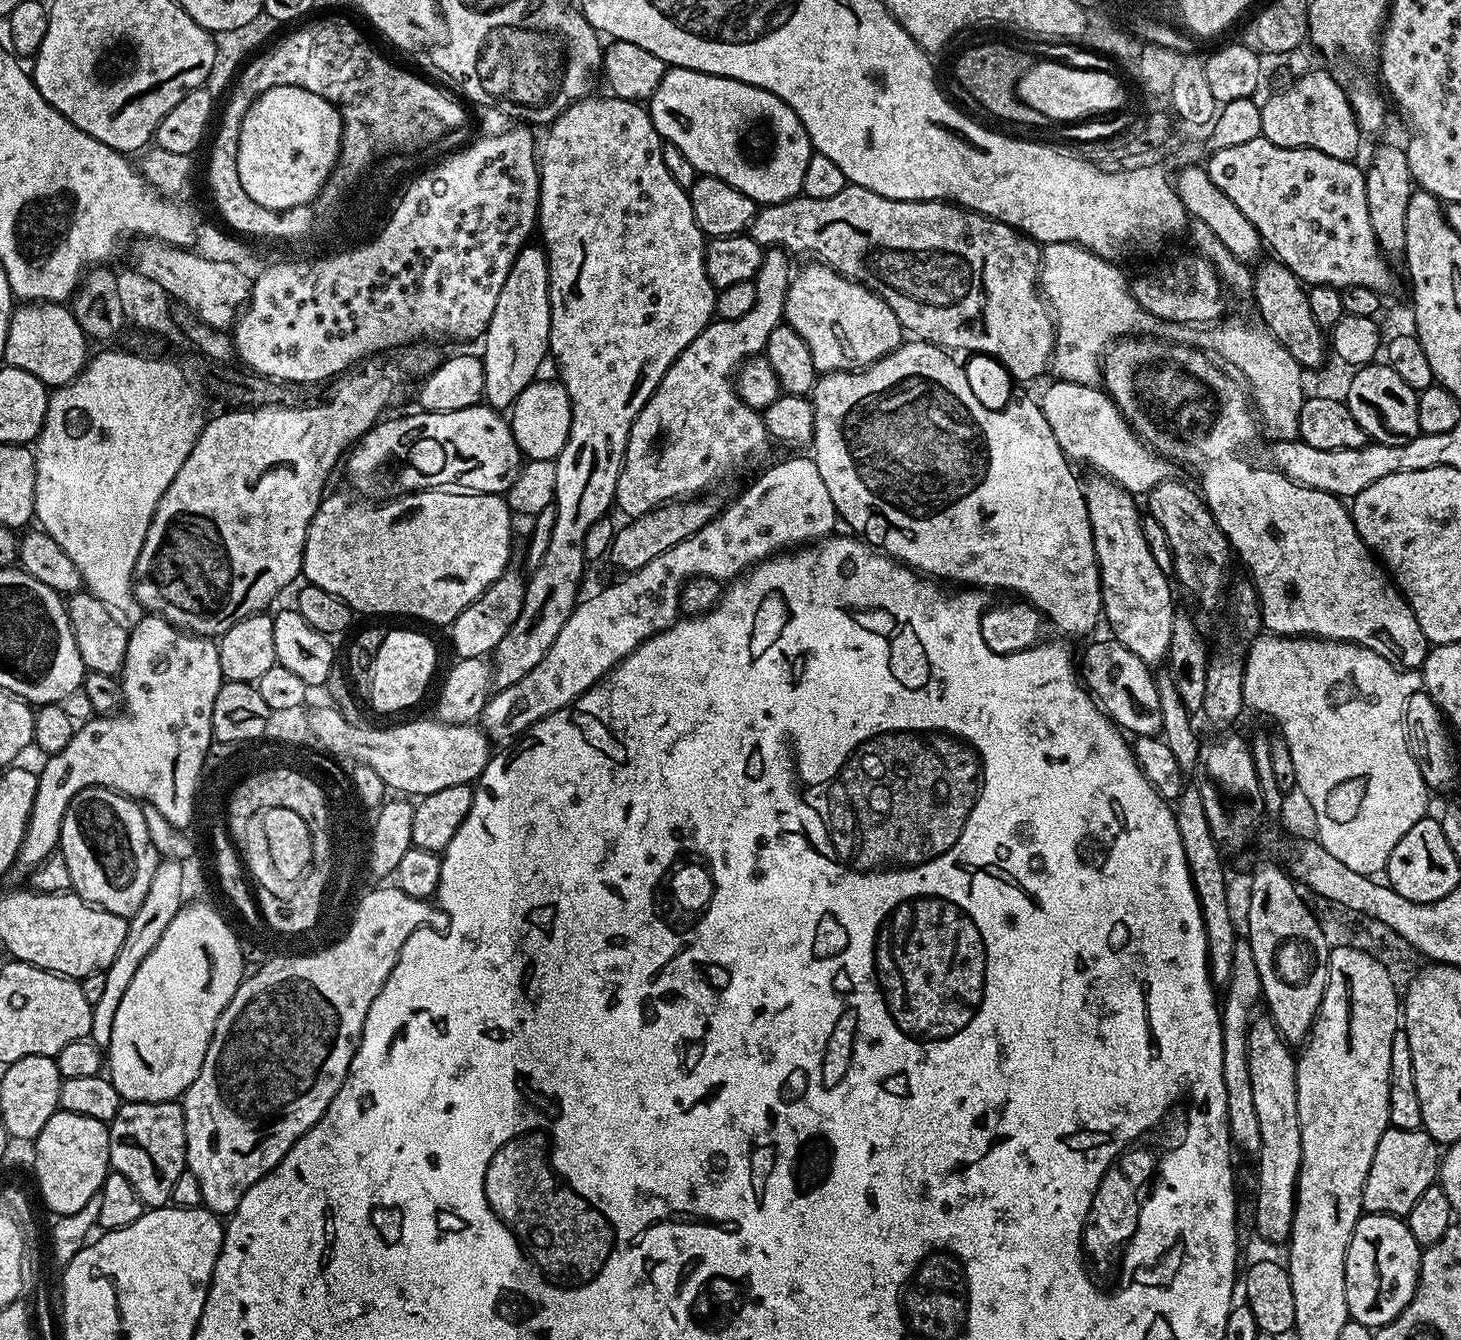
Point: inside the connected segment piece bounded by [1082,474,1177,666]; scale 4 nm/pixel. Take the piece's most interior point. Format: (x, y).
(1135, 598)

